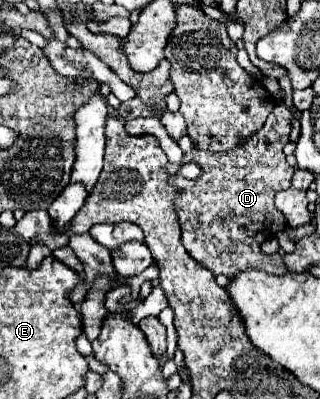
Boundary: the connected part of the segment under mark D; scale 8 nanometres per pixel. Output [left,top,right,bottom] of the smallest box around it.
[169,102,293,278]

